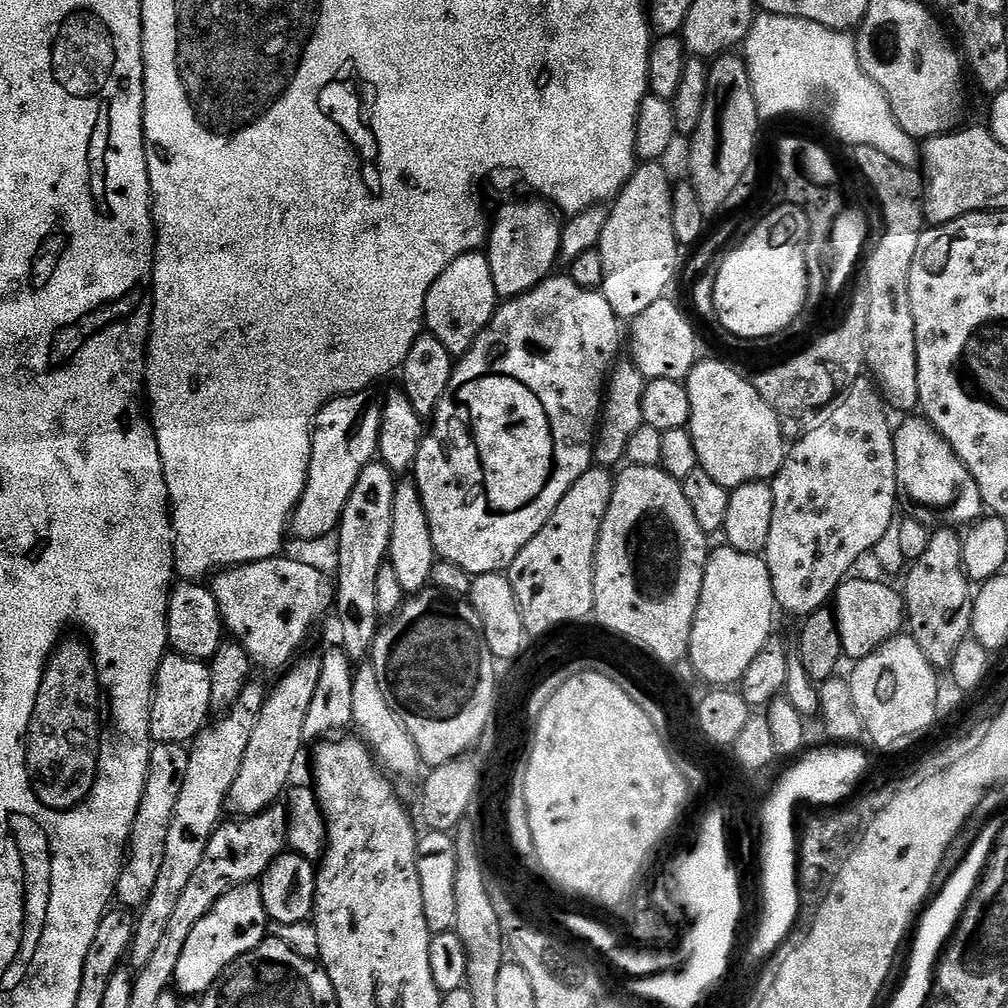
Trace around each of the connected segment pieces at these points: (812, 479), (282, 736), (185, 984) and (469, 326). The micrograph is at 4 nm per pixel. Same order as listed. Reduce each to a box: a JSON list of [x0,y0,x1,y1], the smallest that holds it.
[[762,378,898,618],[226,655,322,817],[174,883,270,998],[424,250,497,358]]

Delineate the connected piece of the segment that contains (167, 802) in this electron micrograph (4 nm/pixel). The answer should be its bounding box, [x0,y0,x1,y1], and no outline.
[114,744,190,909]

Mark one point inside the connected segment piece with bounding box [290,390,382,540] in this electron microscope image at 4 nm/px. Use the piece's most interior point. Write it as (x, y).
(345, 435)

